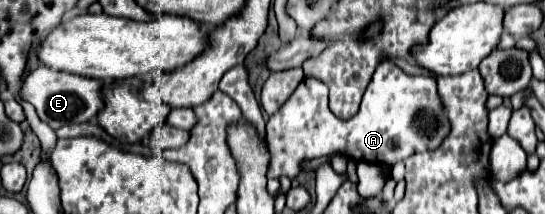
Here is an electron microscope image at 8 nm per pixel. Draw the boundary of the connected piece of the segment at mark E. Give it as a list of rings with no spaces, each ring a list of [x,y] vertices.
[[[36,67],[22,83],[22,97],[30,101],[38,113],[38,117],[48,123],[52,129],[60,129],[70,123],[84,123],[96,119],[100,113],[100,81],[92,81],[90,77],[76,77],[72,73],[60,73],[48,67]]]

